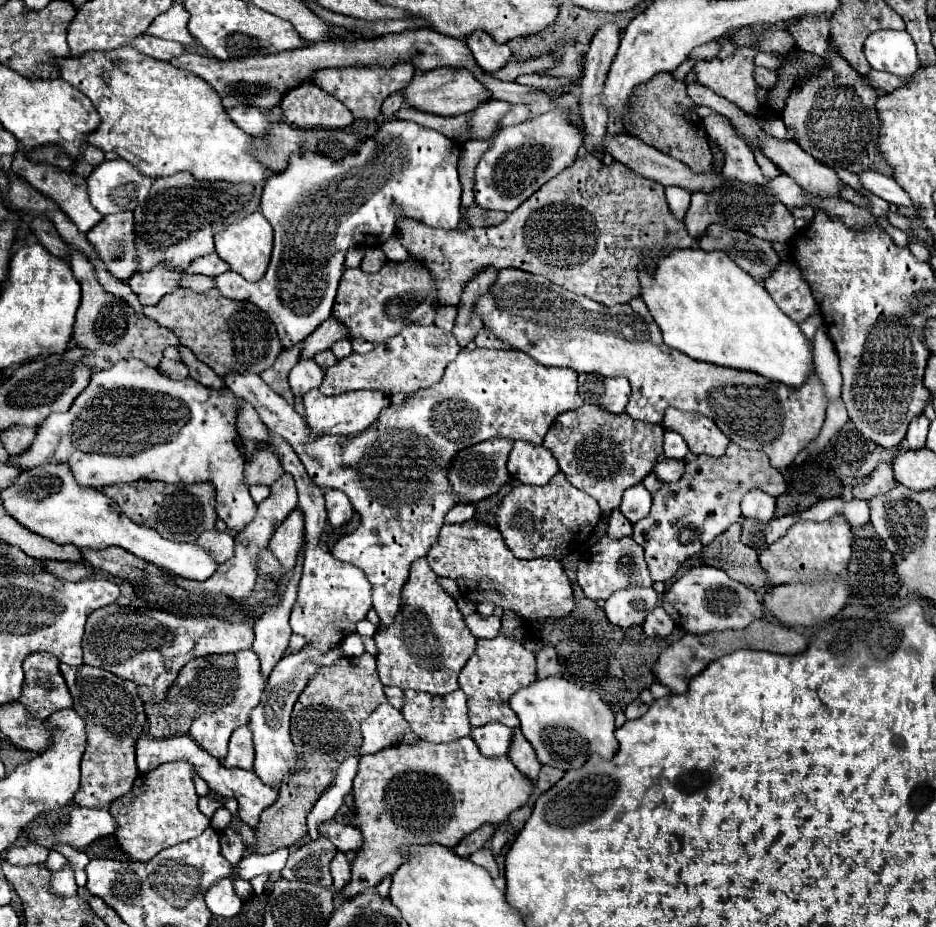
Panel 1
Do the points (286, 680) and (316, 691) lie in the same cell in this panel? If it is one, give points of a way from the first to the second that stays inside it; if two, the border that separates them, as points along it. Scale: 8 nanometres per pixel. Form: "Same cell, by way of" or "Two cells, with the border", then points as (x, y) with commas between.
Two cells, with the border (293, 741), (290, 735), (290, 719), (299, 696), (309, 685), (313, 676), (316, 676), (316, 673), (321, 671), (321, 668), (332, 666), (346, 657)

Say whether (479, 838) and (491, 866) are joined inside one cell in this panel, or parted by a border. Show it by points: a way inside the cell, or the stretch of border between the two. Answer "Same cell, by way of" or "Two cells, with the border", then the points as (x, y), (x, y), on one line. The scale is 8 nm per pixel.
Two cells, with the border (469, 859), (475, 852), (477, 852), (477, 850), (489, 846)

